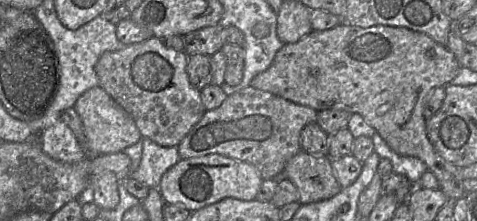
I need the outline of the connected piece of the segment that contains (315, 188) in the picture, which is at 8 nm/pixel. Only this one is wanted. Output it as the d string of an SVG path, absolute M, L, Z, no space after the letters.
M300 150L286 163L283 172L284 176L296 186L302 205L330 199L342 189L333 174L332 159L328 155L313 155Z

